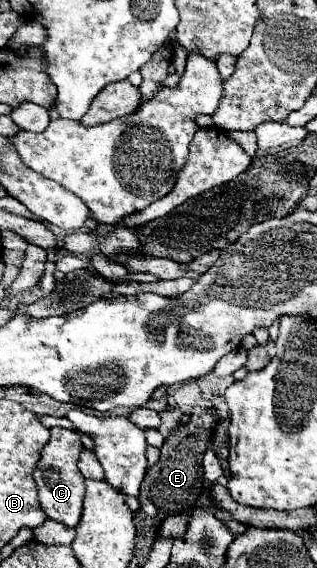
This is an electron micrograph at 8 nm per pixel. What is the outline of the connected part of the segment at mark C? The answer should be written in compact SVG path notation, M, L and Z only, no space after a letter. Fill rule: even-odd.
M50 429L50 433L52 437L42 451L42 459L38 467L34 469L34 479L38 483L38 499L44 513L50 519L64 523L66 527L76 527L82 517L82 501L86 493L86 483L82 479L82 473L76 467L78 457L82 453L82 441L76 431Z

